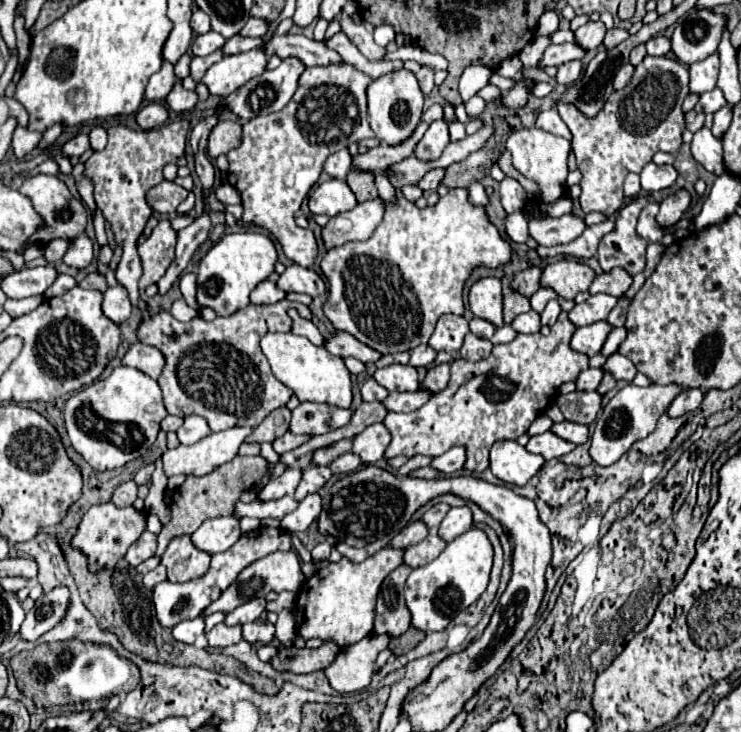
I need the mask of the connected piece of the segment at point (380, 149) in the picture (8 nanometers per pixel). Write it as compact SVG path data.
M421 120L419 126L415 128L415 132L407 140L403 140L401 144L395 144L395 146L379 142L379 146L367 150L365 154L355 156L353 166L355 168L365 168L369 172L379 172L379 170L383 170L383 168L387 168L387 166L391 166L395 162L401 162L403 158L413 154L413 148L415 148L417 140L421 140L421 136L425 134L427 128L429 128L429 124Z

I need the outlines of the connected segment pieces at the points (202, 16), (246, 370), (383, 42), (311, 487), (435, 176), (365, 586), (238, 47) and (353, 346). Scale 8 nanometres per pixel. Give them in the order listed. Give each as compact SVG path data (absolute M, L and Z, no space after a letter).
M195 8L195 10L193 10L193 18L191 18L191 28L193 28L195 34L205 34L205 32L209 32L209 30L211 30L209 16L207 16L203 10Z
M281 300L277 304L269 304L269 306L247 306L231 316L217 316L215 320L207 322L201 316L189 320L187 324L175 320L169 312L159 312L157 316L151 316L149 320L145 320L139 326L139 340L143 344L155 346L163 352L165 356L165 368L159 376L159 386L163 390L163 402L169 414L175 416L203 416L209 422L209 428L213 432L221 432L233 426L251 426L255 428L257 424L263 422L263 418L273 412L275 408L287 406L289 398L293 396L293 390L287 388L285 384L281 384L271 368L269 362L263 358L263 352L259 348L259 340L267 334L267 332L291 332L293 320L289 318L287 310L295 308L299 312L301 318L311 320L311 310L299 302L289 302L289 300Z
M387 24L377 26L377 28L375 28L375 42L377 42L379 46L387 46L387 44L395 42L395 30L393 30L391 26L387 26Z
M311 464L305 470L305 474L303 474L303 478L301 478L301 482L299 482L299 486L297 486L295 494L293 494L295 500L303 500L307 494L317 492L331 476L333 476L333 472L331 472L329 466L315 466L315 464Z
M443 168L429 170L429 172L419 180L419 186L421 186L423 190L437 190L437 186L439 186L441 180L443 180L443 176L445 176L445 170L443 170Z
M385 546L361 564L355 564L349 558L341 558L339 562L331 562L327 568L317 570L309 580L305 580L303 588L297 594L297 602L293 608L297 632L305 640L333 640L341 648L369 636L373 632L375 600L379 594L379 586L385 576L393 572L399 564L403 564L403 550Z
M233 36L231 40L225 42L223 52L225 54L239 54L239 52L247 52L253 48L259 48L263 44L263 38L243 38L243 36Z
M337 332L331 340L325 342L325 348L335 354L335 356L353 356L357 360L361 360L363 364L369 364L369 362L377 362L381 358L381 352L365 346L363 342L359 342L357 338L353 338L351 334L347 332Z

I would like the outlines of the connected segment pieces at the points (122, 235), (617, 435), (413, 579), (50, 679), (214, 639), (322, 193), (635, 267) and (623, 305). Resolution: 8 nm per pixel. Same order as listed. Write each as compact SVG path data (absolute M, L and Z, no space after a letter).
M189 120L167 122L155 130L131 130L127 126L113 126L107 130L109 142L103 152L93 152L93 156L85 162L83 176L89 178L95 186L95 202L101 210L103 218L109 222L117 246L121 246L123 256L115 270L115 278L121 286L127 288L131 304L139 304L137 282L143 274L141 258L137 254L137 240L143 234L143 228L153 214L153 208L147 204L145 194L149 188L163 182L163 166L175 164L179 156L185 152L185 142L189 134Z
M627 384L623 390L619 390L609 400L609 404L601 410L601 414L599 414L597 422L595 422L595 430L593 430L593 436L591 436L591 448L589 448L591 458L599 466L615 464L631 448L633 442L645 438L647 434L651 434L655 430L655 424L657 424L659 416L669 408L673 398L681 390L683 388L677 386L677 384L667 384L667 386L651 384L647 388L639 388L635 384Z
M469 528L429 564L415 568L405 584L405 600L411 610L411 624L423 632L445 630L447 624L469 604L473 604L487 588L493 564L493 546L479 528Z
M75 638L63 642L47 642L35 646L29 652L19 652L11 658L11 668L19 690L29 696L37 708L101 700L121 692L127 694L141 680L139 668L131 660L119 656L111 646L99 646L95 642L81 642Z
M217 624L213 630L207 632L207 640L211 648L225 648L241 642L241 626L227 626L227 624Z
M327 180L319 184L309 198L309 210L313 214L337 216L339 212L347 212L349 208L355 206L357 206L355 194L345 180Z
M639 194L617 212L613 232L601 238L597 250L597 260L605 272L615 266L621 266L631 276L635 276L645 268L645 250L649 242L637 234L635 226L637 216L651 202L657 202L653 194Z
M621 296L617 306L611 310L611 314L607 316L607 322L617 328L617 326L623 326L625 324L625 318L627 318L627 310L629 310L629 304L631 304L631 298L627 296Z

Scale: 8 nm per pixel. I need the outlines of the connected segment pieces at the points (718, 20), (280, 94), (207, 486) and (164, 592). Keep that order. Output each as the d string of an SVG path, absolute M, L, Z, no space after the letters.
M709 8L691 10L683 20L677 20L671 36L671 50L677 60L687 66L705 60L717 50L725 26L725 14L717 14Z
M285 58L275 70L265 70L261 76L243 84L237 92L223 96L219 100L219 106L225 106L229 112L233 112L241 120L251 120L251 118L263 116L263 114L279 112L281 108L285 108L285 104L291 100L293 92L297 90L297 78L301 76L303 70L305 70L305 66L297 58Z
M235 456L229 464L217 468L209 476L187 476L185 482L171 494L171 520L159 532L159 548L157 556L161 556L173 536L181 536L185 532L195 532L203 520L217 516L231 516L233 506L239 500L243 490L249 490L259 484L261 476L267 470L267 462L261 456Z
M259 528L259 532L247 532L243 534L227 552L221 554L213 554L211 556L211 566L209 570L189 582L177 584L177 582L161 582L153 588L153 604L155 604L155 612L157 612L157 620L163 628L173 628L183 620L193 620L197 616L203 614L205 608L209 608L227 588L229 584L239 576L239 572L243 568L247 568L251 562L267 556L269 552L277 552L277 550L291 550L291 534L283 528Z

